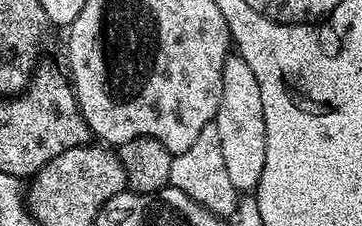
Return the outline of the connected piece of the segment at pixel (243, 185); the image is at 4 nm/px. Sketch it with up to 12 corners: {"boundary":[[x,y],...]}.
{"boundary":[[222,67],[214,123],[237,194],[266,163],[266,115],[254,71]]}

